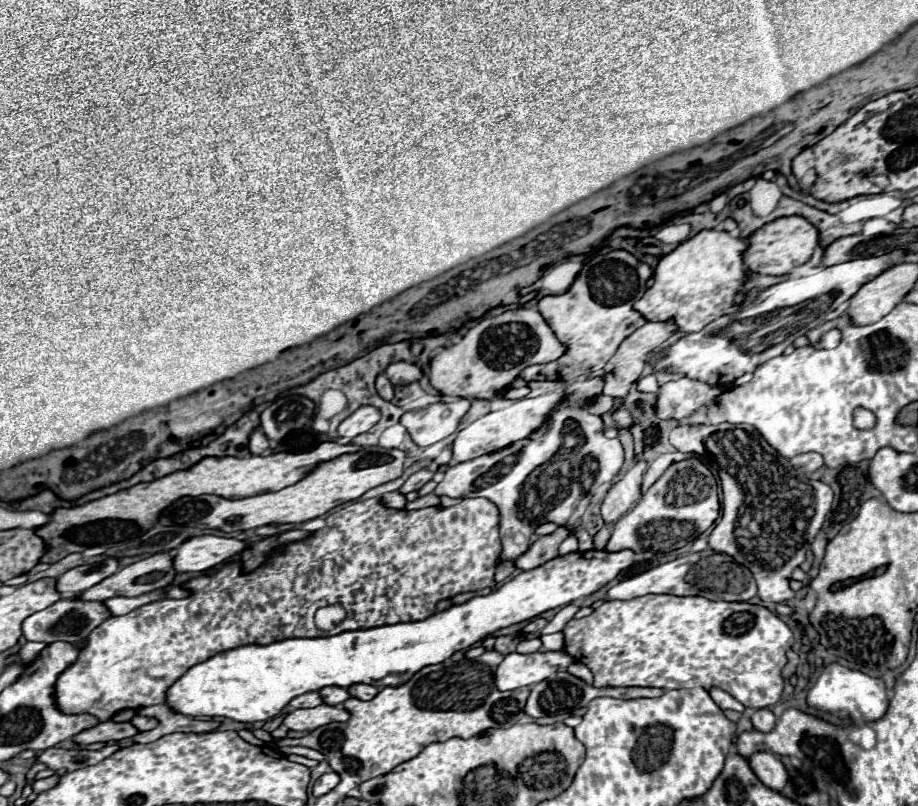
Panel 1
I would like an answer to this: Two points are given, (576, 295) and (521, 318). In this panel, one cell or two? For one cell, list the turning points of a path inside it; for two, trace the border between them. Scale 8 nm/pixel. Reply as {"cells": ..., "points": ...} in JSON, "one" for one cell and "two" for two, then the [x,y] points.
{"cells":"two","points":[[519,377],[524,369],[556,361],[568,350],[568,347],[556,337],[556,334],[552,331],[550,325],[546,323],[546,320],[537,308]]}

